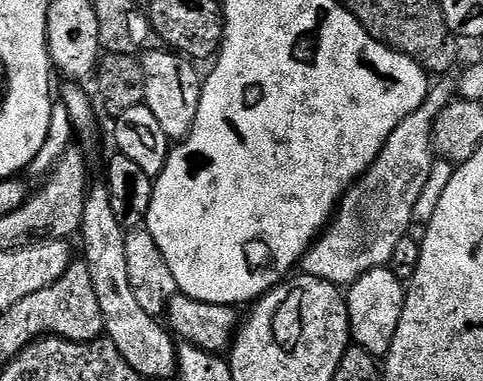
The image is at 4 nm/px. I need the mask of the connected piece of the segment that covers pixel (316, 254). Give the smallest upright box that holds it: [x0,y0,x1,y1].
[303,76,457,288]

